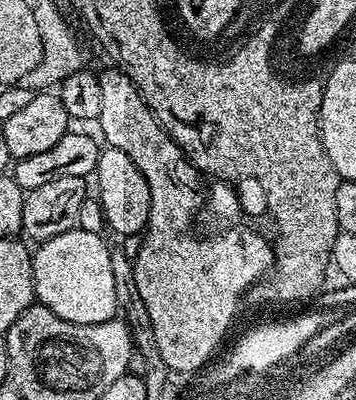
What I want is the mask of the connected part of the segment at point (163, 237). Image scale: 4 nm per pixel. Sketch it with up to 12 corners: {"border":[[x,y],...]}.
{"border":[[98,73],[101,140],[148,183],[132,257],[169,372],[219,352],[274,249],[189,233],[204,205],[132,78]]}

